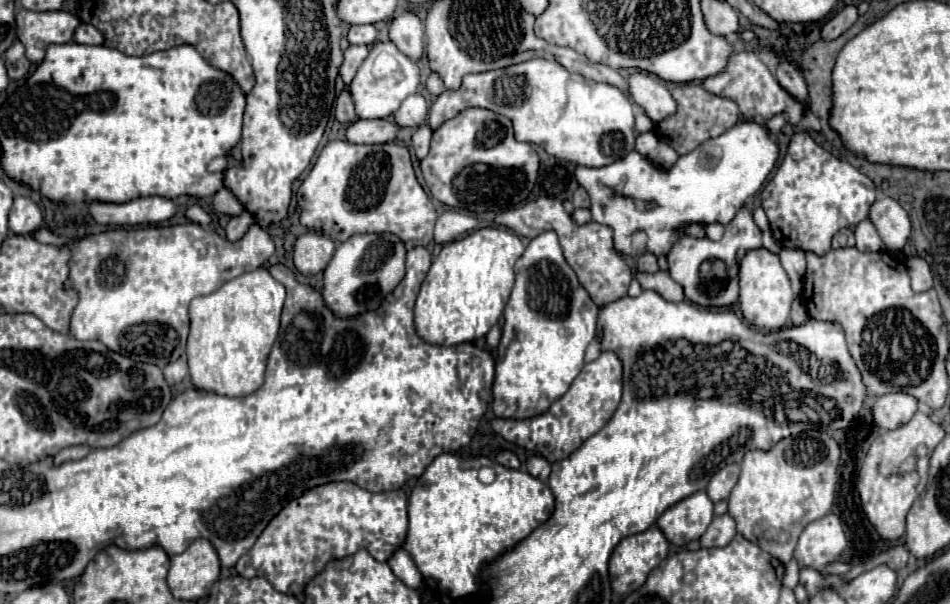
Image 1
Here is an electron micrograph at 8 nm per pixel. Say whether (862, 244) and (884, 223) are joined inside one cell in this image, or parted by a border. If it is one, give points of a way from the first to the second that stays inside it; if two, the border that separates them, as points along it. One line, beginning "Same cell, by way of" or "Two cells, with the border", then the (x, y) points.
Two cells, with the border (868, 219), (873, 223), (873, 226), (875, 226), (877, 234), (879, 234), (881, 240), (883, 241), (883, 244), (885, 245), (885, 250)

